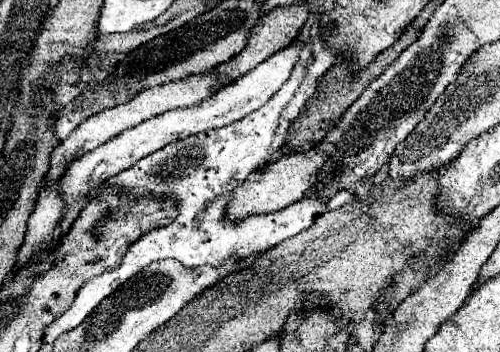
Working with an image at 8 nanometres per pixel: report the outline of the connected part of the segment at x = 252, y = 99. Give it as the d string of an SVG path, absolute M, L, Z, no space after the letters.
M293 42L287 48L269 56L265 62L261 62L257 68L253 68L251 72L247 72L245 76L235 80L233 84L227 84L225 88L221 88L221 92L217 92L217 96L213 96L213 100L205 100L205 104L197 104L197 108L177 108L173 112L155 116L153 120L145 120L145 122L137 124L135 128L129 128L129 130L121 132L119 136L111 138L107 144L73 160L69 164L69 172L65 172L65 180L61 180L61 196L65 196L65 204L69 204L69 210L73 210L73 206L79 200L87 198L87 194L91 194L97 188L97 184L107 182L111 176L131 168L137 160L141 160L147 154L157 152L159 148L163 148L165 144L169 144L173 140L187 138L191 134L199 134L209 128L227 126L235 120L241 120L249 112L261 108L281 88L281 84L289 78L293 64L297 62L297 56L299 56L299 44Z

